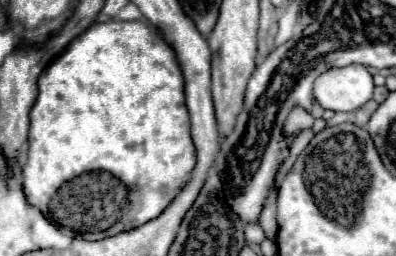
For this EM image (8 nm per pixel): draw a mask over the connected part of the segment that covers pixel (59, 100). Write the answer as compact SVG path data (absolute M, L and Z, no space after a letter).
M146 21L94 23L90 29L80 33L74 41L70 41L70 45L58 55L58 59L52 61L38 77L38 97L30 109L28 159L22 165L24 195L32 207L38 207L44 213L44 217L50 223L62 227L66 235L72 235L78 239L106 239L156 219L168 207L168 203L178 195L182 185L190 179L194 165L196 165L196 155L194 155L194 143L190 137L190 117L184 103L184 77L172 47Z

